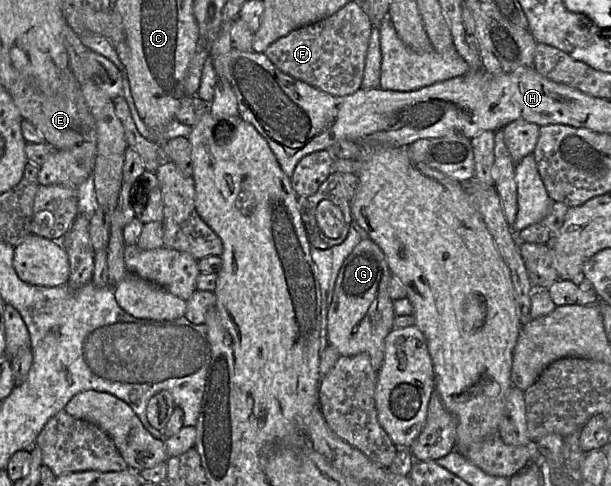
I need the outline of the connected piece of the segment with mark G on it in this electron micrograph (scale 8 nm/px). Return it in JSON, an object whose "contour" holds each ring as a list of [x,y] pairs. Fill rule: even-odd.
{"contour":[[[369,237],[361,239],[352,252],[344,260],[334,285],[332,300],[326,317],[328,344],[332,345],[340,356],[355,356],[366,353],[370,357],[373,369],[378,372],[384,359],[384,340],[394,328],[396,314],[393,301],[388,295],[388,281],[391,273],[386,257],[380,247]]]}

